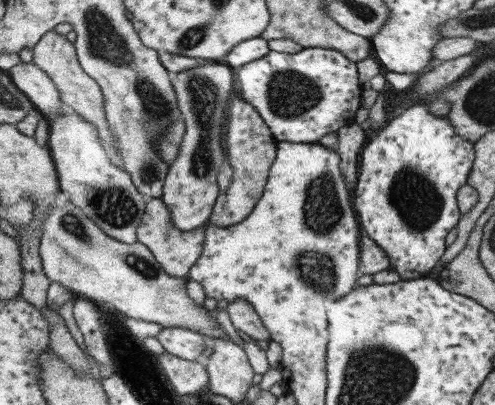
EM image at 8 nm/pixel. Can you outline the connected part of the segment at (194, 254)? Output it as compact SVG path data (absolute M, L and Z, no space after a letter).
M147 198L140 223L136 228L136 240L150 250L154 259L161 265L163 272L173 277L185 277L202 251L205 229L205 225L190 231L175 228L169 209L163 201L160 198Z

